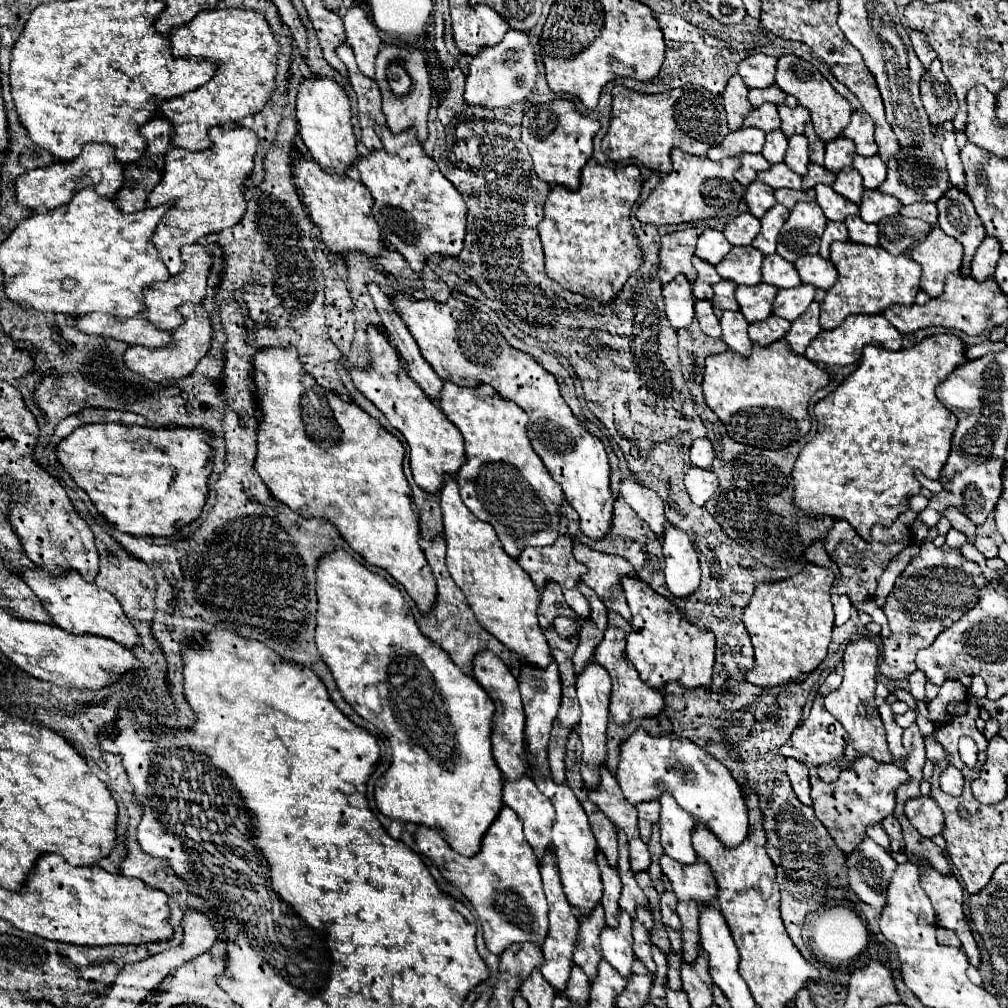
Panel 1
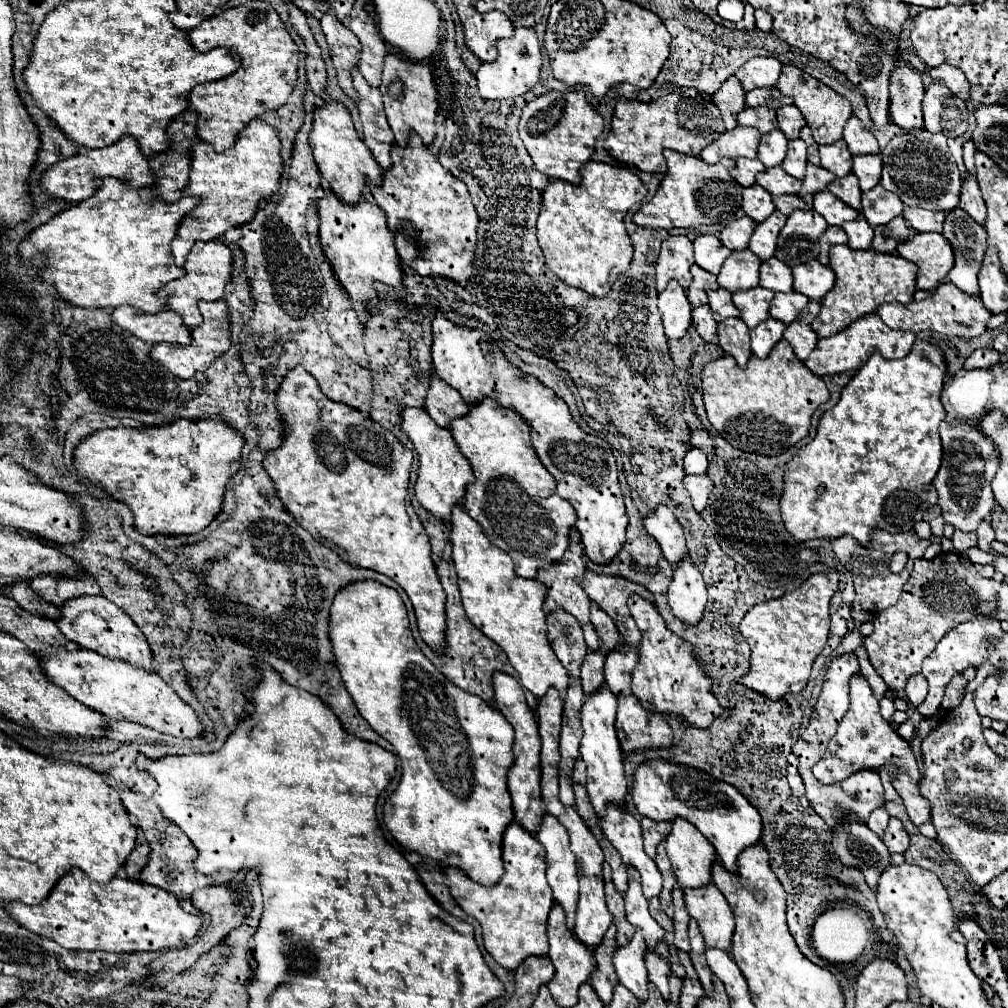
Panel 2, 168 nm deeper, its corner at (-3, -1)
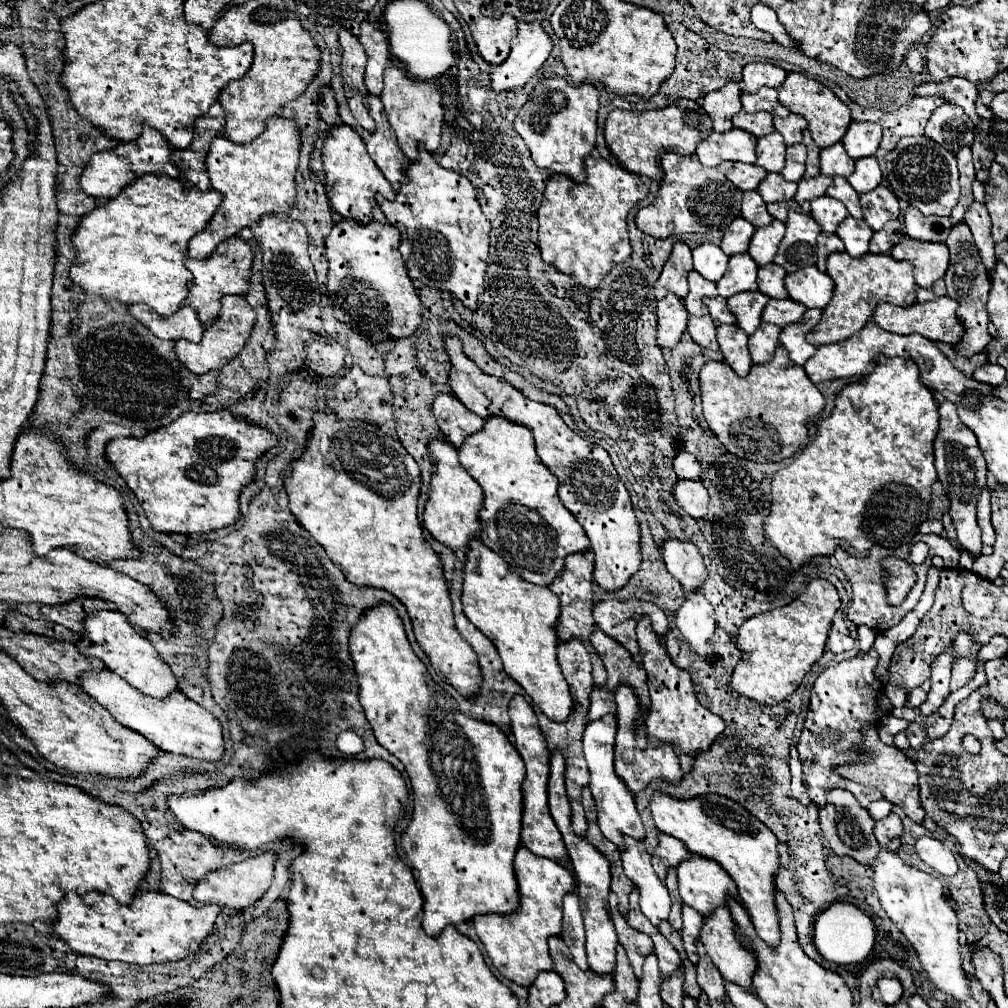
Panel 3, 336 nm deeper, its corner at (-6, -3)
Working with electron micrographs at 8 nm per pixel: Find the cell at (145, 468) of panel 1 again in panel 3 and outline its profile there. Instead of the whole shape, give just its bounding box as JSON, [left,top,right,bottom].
[106,410,278,534]

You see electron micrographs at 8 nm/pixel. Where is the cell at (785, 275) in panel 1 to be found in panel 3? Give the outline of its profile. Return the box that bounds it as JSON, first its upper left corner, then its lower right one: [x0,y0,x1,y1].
[758,264,788,300]

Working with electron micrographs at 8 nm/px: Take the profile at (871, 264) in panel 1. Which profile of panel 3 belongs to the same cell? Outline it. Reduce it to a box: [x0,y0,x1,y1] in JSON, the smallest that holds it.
[806,252,916,346]

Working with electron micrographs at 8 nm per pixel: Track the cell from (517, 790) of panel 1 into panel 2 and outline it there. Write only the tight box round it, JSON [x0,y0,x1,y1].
[535,814,579,928]

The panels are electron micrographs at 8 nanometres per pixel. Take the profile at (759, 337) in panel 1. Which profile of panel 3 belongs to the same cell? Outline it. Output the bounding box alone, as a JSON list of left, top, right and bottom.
[748,324,782,364]

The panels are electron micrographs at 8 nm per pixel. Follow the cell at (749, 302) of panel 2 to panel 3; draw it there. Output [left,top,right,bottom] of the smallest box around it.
[728,290,770,336]

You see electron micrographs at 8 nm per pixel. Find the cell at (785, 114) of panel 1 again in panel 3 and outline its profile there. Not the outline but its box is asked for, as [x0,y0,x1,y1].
[774,114,808,146]

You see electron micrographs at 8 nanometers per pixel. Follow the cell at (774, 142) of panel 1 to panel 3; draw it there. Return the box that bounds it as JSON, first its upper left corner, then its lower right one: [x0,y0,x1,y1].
[756,132,786,172]

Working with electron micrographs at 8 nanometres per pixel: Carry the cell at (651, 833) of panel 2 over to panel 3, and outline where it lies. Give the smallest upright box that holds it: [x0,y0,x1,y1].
[652,834,690,880]

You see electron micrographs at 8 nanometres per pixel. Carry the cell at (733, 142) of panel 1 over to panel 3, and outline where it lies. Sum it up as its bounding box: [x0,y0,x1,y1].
[696,128,756,166]

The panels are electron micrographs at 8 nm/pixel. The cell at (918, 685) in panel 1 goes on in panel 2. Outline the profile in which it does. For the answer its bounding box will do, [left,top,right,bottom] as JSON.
[905,674,927,706]

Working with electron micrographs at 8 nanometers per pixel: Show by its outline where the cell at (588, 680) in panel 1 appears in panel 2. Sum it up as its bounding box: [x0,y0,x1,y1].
[579,686,627,816]

